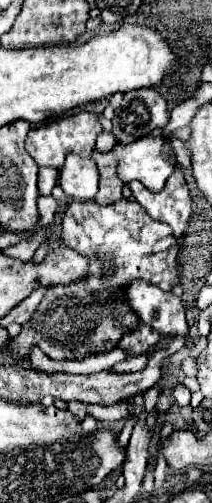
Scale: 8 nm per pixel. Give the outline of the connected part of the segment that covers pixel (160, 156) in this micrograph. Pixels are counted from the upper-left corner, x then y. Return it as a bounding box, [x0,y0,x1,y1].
[113,128,175,192]

